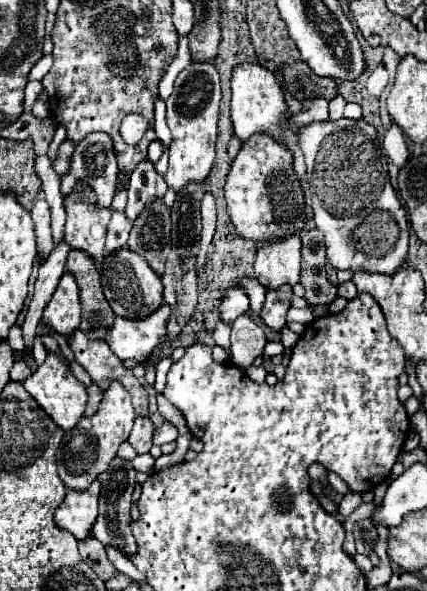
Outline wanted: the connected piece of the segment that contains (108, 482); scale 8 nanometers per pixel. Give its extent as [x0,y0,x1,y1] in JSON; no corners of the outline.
[93,457,137,557]

